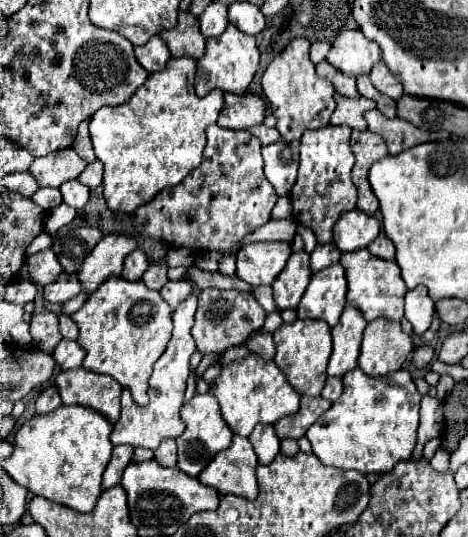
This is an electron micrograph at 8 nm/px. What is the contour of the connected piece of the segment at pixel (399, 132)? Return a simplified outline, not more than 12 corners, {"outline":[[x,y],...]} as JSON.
{"outline":[[364,113],[368,129],[382,135],[392,155],[446,137],[400,119]]}

